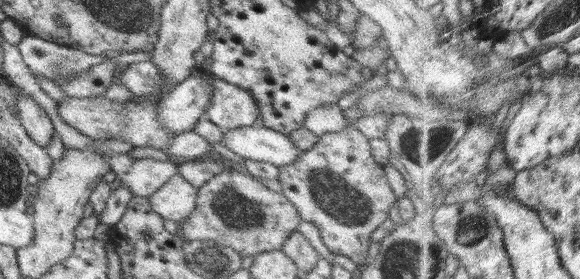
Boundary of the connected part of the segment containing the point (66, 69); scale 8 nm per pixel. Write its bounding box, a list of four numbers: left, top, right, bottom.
[17,35,110,85]

